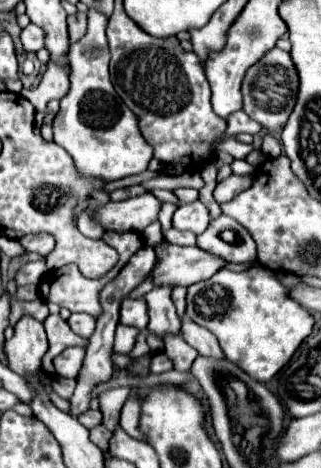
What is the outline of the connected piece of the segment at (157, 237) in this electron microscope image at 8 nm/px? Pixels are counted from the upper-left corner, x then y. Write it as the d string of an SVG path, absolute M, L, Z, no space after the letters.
M158 220L150 224L143 231L144 242L147 246L155 247L159 242L163 240L161 226Z

